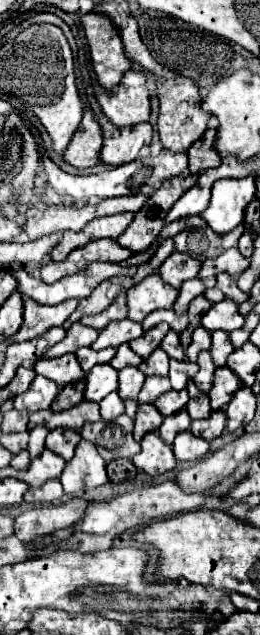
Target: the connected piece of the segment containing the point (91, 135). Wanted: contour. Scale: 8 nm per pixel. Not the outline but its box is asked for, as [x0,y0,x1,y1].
[65,107,103,169]

